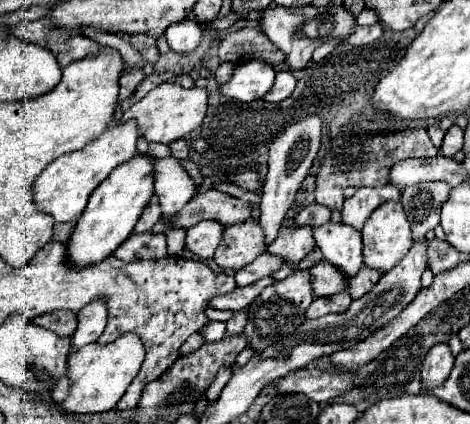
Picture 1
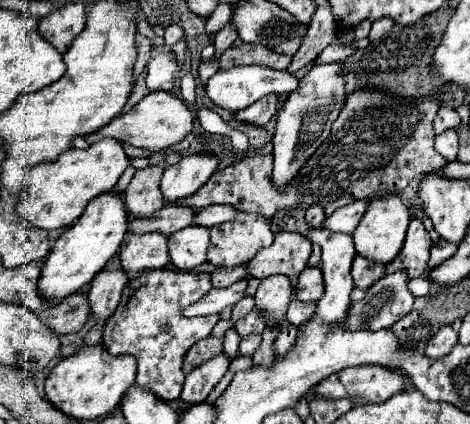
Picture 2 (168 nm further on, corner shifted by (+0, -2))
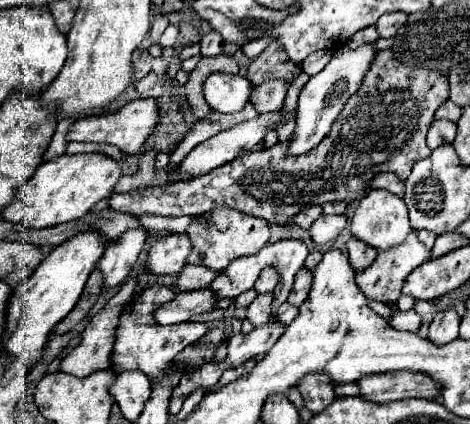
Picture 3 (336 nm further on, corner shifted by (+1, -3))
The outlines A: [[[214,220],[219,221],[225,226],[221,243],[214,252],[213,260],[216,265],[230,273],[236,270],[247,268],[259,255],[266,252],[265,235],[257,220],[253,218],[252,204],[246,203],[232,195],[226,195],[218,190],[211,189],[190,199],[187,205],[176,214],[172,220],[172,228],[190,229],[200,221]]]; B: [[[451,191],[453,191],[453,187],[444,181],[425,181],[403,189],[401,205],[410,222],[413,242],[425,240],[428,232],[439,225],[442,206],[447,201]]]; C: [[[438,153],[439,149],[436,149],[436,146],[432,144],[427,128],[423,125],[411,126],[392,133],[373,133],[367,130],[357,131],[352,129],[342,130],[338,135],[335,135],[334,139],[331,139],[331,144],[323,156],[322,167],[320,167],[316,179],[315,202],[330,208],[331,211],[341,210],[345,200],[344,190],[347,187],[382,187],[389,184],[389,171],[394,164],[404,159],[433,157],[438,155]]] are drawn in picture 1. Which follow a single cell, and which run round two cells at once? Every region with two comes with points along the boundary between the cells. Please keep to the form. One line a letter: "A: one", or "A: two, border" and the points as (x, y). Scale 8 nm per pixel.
A: two, border (253, 219), (239, 223), (225, 226)
B: one
C: one

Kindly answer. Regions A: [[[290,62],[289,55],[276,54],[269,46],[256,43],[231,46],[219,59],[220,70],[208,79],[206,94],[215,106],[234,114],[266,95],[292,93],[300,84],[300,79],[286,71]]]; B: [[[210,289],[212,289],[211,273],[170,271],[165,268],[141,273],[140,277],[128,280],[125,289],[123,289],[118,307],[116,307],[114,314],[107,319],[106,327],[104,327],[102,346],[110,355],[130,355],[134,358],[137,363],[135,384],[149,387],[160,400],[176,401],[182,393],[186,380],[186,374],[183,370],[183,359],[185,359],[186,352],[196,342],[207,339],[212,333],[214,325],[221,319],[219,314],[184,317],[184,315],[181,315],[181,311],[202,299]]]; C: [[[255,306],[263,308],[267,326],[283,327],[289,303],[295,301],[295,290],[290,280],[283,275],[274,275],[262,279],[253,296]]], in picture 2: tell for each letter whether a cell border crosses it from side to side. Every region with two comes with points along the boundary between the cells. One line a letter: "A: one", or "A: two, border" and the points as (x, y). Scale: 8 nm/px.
A: two, border (220, 70), (247, 64), (285, 70)
B: one
C: one

